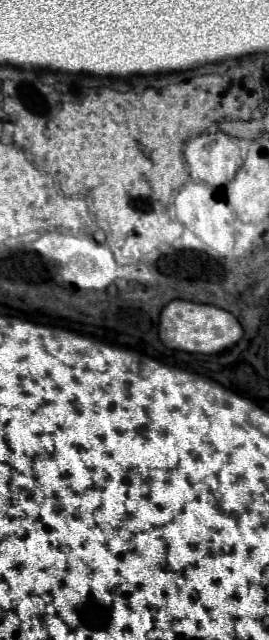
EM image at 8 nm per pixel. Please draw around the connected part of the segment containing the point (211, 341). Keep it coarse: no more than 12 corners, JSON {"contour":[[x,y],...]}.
{"contour":[[174,299],[160,313],[168,349],[212,355],[242,337],[232,313]]}

